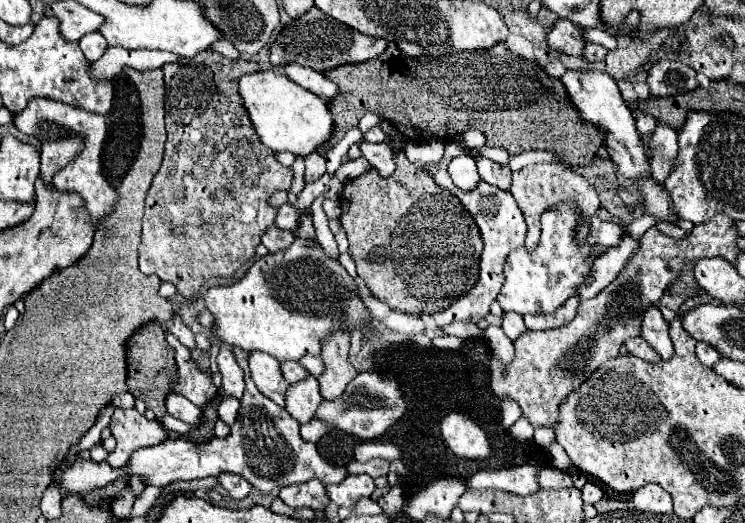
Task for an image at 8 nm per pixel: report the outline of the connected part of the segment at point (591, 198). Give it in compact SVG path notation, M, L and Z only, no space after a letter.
M536 163L536 165L528 165L528 167L522 167L520 171L512 173L510 193L516 199L516 205L520 207L522 215L524 215L524 219L528 223L526 249L534 249L538 245L538 239L540 239L540 215L544 213L544 209L550 209L552 205L556 205L556 201L574 199L580 205L580 209L584 211L584 217L590 217L600 207L600 201L598 201L598 195L594 191L594 187L584 177L576 175L572 169L566 169L566 167L558 165L558 163Z

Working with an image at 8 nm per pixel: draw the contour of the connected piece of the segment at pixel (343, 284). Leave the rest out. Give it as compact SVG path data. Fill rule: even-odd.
M294 241L292 247L284 253L264 255L256 259L240 281L228 287L210 287L204 293L204 303L214 317L214 331L222 343L240 347L244 351L262 351L282 363L290 359L298 361L306 353L318 355L322 339L328 337L328 333L334 333L336 329L354 331L356 323L360 323L362 331L370 333L366 329L366 325L370 323L368 309L352 287L356 287L356 281L344 271L338 261L330 259L318 243L316 249L308 249L304 241Z

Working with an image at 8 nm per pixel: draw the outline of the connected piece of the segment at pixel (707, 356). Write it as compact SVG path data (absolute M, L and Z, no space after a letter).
M696 343L696 355L698 355L698 359L706 367L712 367L720 359L720 355L716 353L716 349L712 349L710 345L704 345L704 343Z

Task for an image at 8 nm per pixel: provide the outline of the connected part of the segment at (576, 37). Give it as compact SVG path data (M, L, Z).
M560 19L552 27L552 31L548 33L548 45L550 45L552 51L560 51L560 53L566 53L566 55L582 57L586 41L584 41L582 29L576 23L572 23L568 19Z

